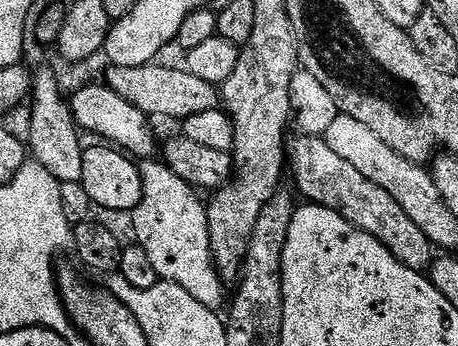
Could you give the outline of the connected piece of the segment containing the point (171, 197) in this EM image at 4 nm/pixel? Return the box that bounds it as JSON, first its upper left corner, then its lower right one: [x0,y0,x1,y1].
[133,159,225,309]

